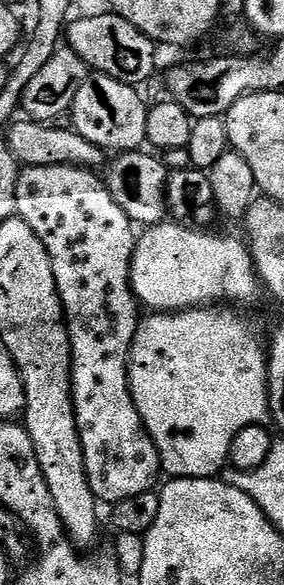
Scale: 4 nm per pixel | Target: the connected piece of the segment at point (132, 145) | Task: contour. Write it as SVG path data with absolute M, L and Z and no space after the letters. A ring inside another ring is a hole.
M93 73L85 80L74 98L71 129L79 132L90 144L94 144L105 152L127 152L139 150L148 141L146 136L146 120L150 109L144 103L141 92L135 86L120 83L108 75Z

